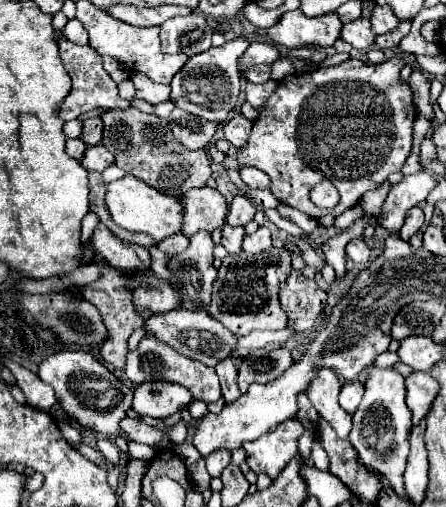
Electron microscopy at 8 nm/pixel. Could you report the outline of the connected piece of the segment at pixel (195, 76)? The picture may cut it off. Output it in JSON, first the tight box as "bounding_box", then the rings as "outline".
{"bounding_box":[170,37,250,123],"outline":[[[236,37],[232,41],[226,41],[222,47],[210,47],[208,51],[190,57],[188,63],[178,71],[178,75],[174,75],[170,83],[172,87],[170,101],[176,107],[188,113],[194,113],[198,117],[218,121],[218,123],[228,121],[234,115],[234,105],[238,101],[240,87],[242,87],[238,59],[244,55],[248,45],[250,45],[250,39]]]}

